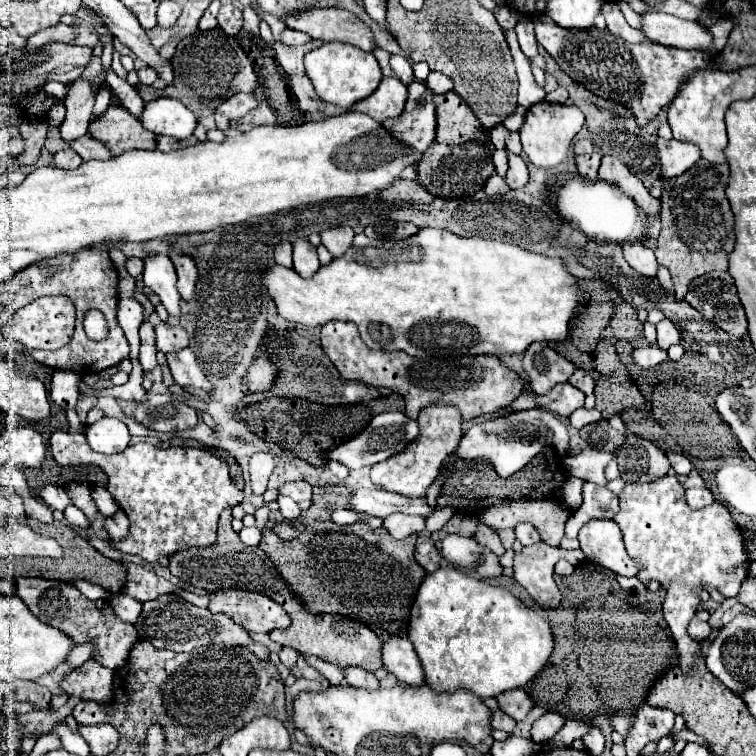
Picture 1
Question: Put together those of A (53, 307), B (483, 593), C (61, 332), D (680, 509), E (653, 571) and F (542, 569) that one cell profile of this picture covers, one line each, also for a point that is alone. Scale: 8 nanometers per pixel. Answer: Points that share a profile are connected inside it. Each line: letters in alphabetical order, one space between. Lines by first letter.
A C
B
D E
F

